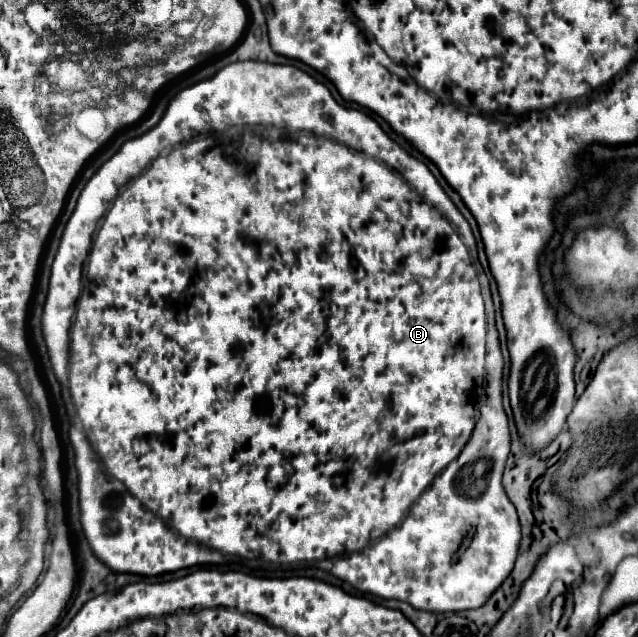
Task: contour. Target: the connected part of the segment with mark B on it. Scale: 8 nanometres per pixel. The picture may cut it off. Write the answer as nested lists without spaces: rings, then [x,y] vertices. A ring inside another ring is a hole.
[[[238,61],[238,63],[226,65],[226,67],[220,69],[214,77],[210,77],[210,79],[206,79],[206,81],[200,81],[200,83],[196,83],[196,85],[192,85],[192,87],[180,91],[180,93],[168,103],[168,109],[166,109],[166,113],[162,115],[162,119],[160,119],[160,123],[158,123],[156,127],[152,127],[148,133],[144,133],[144,135],[140,135],[140,137],[134,137],[134,139],[126,141],[126,143],[120,147],[120,151],[118,151],[110,161],[106,161],[106,163],[98,169],[98,173],[86,183],[84,191],[80,193],[78,203],[76,203],[76,209],[74,209],[74,213],[72,213],[72,217],[70,217],[70,221],[68,221],[68,225],[66,225],[66,229],[64,229],[64,235],[62,235],[62,241],[60,241],[60,249],[58,249],[56,259],[54,259],[54,265],[52,265],[50,289],[48,289],[48,297],[46,297],[46,305],[44,305],[44,315],[42,315],[42,331],[44,331],[44,339],[46,339],[46,345],[48,345],[48,353],[50,353],[50,359],[52,359],[54,373],[56,373],[56,377],[58,377],[60,382],[68,379],[68,357],[70,357],[70,393],[72,393],[72,399],[74,399],[78,417],[80,417],[82,427],[84,427],[84,429],[80,429],[80,421],[78,421],[78,419],[74,419],[74,421],[72,421],[72,427],[70,427],[70,441],[72,441],[74,451],[76,451],[76,469],[78,469],[78,489],[80,489],[82,527],[84,527],[84,535],[86,535],[86,539],[88,539],[92,551],[96,553],[96,557],[98,557],[100,561],[104,561],[112,571],[118,571],[118,573],[136,573],[136,575],[160,575],[160,573],[168,573],[168,571],[174,571],[174,569],[184,569],[184,567],[194,567],[194,565],[204,565],[204,563],[206,563],[206,565],[218,565],[218,563],[222,563],[222,555],[220,555],[220,553],[232,553],[232,555],[250,557],[250,559],[260,557],[260,559],[264,559],[264,561],[274,561],[274,563],[296,563],[296,561],[316,561],[316,559],[324,559],[324,561],[320,563],[322,569],[326,569],[328,573],[332,573],[332,575],[336,575],[336,577],[348,581],[350,585],[354,585],[354,587],[360,589],[362,593],[378,595],[378,597],[384,597],[384,599],[406,601],[406,603],[410,603],[414,609],[420,609],[420,611],[446,613],[446,611],[476,609],[476,607],[484,605],[484,601],[488,601],[488,597],[502,585],[502,581],[504,581],[504,579],[508,577],[508,573],[514,569],[514,561],[516,561],[516,555],[518,555],[518,545],[520,545],[522,533],[516,507],[514,507],[508,495],[504,493],[504,487],[502,487],[504,463],[506,463],[506,457],[508,457],[508,451],[510,451],[508,417],[506,417],[506,413],[504,413],[504,409],[502,409],[502,365],[504,365],[504,361],[502,361],[500,343],[498,343],[498,331],[495,325],[495,308],[490,292],[489,280],[486,274],[484,274],[483,267],[481,267],[478,260],[476,239],[474,238],[471,227],[468,221],[462,217],[462,213],[456,209],[456,205],[450,201],[450,197],[442,191],[442,187],[438,185],[438,181],[434,179],[434,175],[428,171],[428,167],[426,167],[422,161],[414,159],[414,157],[408,155],[402,147],[398,147],[398,143],[394,143],[394,141],[380,129],[380,125],[378,125],[372,117],[368,117],[368,115],[364,115],[364,113],[360,113],[360,111],[352,111],[352,109],[346,109],[346,107],[338,105],[338,103],[334,101],[334,97],[330,95],[330,91],[328,91],[322,83],[314,81],[308,73],[300,71],[298,67],[292,67],[292,65],[272,65],[272,63],[262,63],[262,61]],[[262,125],[276,125],[276,127],[282,127],[282,129],[288,129],[288,127],[290,127],[290,131],[300,131],[300,133],[286,133],[286,131],[282,131],[282,129],[276,129],[276,127],[262,127]],[[226,127],[230,127],[226,133],[210,133],[210,135],[206,137],[206,145],[212,147],[212,149],[202,157],[202,161],[186,159],[186,157],[182,155],[180,149],[172,149],[172,151],[168,153],[168,157],[160,155],[160,151],[166,149],[166,147],[172,147],[172,145],[178,145],[178,143],[182,143],[182,141],[188,141],[188,139],[192,139],[192,137],[196,137],[196,135],[200,135],[200,133],[206,133],[206,131],[222,131],[222,129],[226,129]],[[296,187],[302,187],[302,195],[300,195],[302,201],[300,201],[300,199],[294,199],[294,195],[292,195]],[[102,217],[104,217],[104,225],[102,225],[102,229],[96,233],[94,247],[92,247],[92,235],[94,235],[96,225],[98,225],[98,221],[100,221]],[[222,243],[232,243],[234,249],[236,249],[236,255],[232,255],[232,257],[228,259],[228,261],[234,265],[234,269],[230,269],[230,273],[226,275],[226,277],[230,277],[230,281],[226,281],[226,279],[220,277],[220,279],[214,283],[214,281],[212,281],[212,275],[214,275],[214,269],[216,269],[214,265],[216,265],[218,247],[220,247]],[[88,253],[90,253],[88,279],[94,283],[94,287],[84,289],[84,293],[82,293],[82,297],[80,297],[80,279],[82,279],[82,267],[84,267],[82,263],[86,261]],[[198,267],[204,267],[204,269],[206,269],[206,285],[204,285],[204,289],[202,289],[202,283],[196,287],[196,271],[198,271]],[[178,299],[184,299],[184,301],[188,303],[188,307],[186,307],[186,311],[184,311],[182,317],[174,319],[174,317],[170,317],[168,311],[172,309],[172,305],[176,305]],[[92,447],[98,451],[100,461],[104,463],[106,471],[108,471],[112,477],[108,477],[108,473],[104,473],[104,467],[100,465],[96,453],[92,453]],[[406,507],[410,509],[410,515],[404,519],[404,523],[402,523],[400,527],[396,527],[396,525],[400,523],[400,519],[404,517]],[[472,527],[476,527],[476,535],[474,535],[470,547],[464,551],[464,555],[462,555],[460,559],[456,558],[456,563],[453,563],[452,557],[454,557],[454,553],[460,549],[460,545],[462,545],[466,533],[468,533]]]

